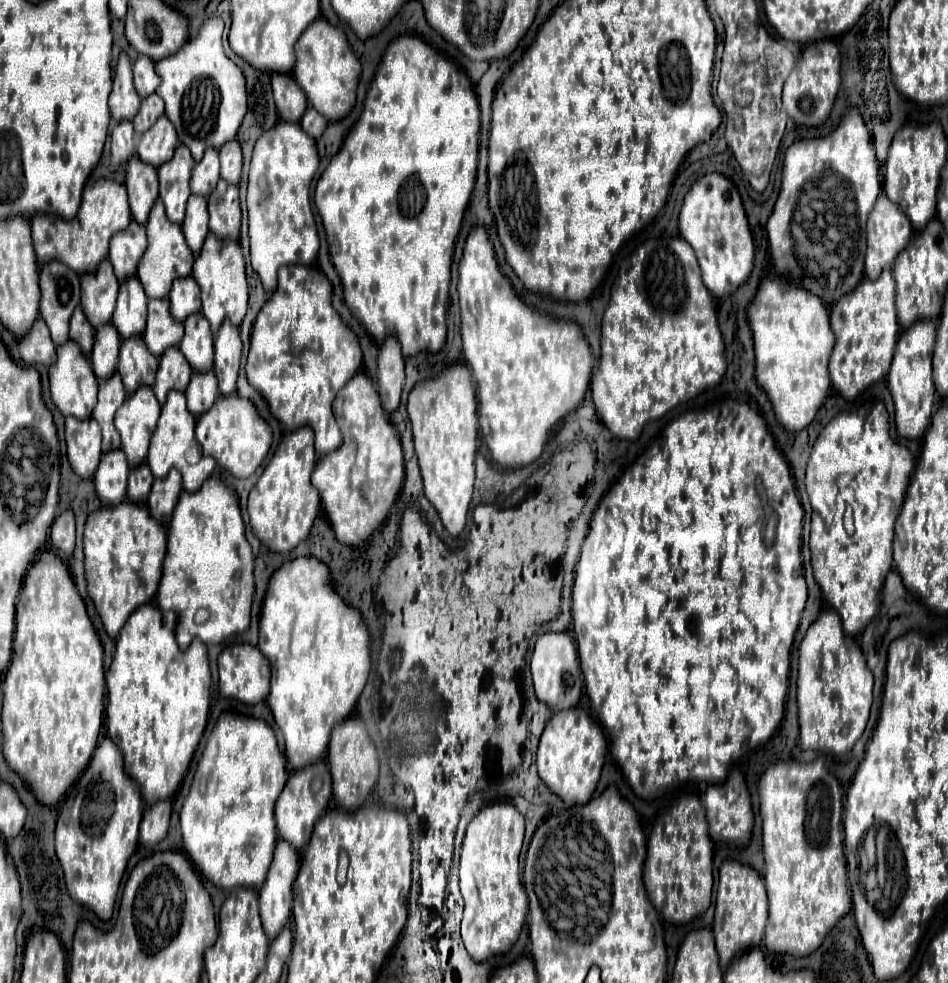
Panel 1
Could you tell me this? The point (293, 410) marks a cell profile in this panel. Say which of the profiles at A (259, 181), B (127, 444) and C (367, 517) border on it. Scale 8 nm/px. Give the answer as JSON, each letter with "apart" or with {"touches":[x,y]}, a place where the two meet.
{"A":{"touches":[288,265]},"B":"apart","C":{"touches":[335,417]}}

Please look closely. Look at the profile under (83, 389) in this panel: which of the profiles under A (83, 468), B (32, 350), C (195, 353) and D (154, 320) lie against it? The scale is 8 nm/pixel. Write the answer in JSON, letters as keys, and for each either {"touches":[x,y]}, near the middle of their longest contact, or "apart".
{"A":{"touches":[78,419]},"B":{"touches":[55,357]},"C":"apart","D":"apart"}

